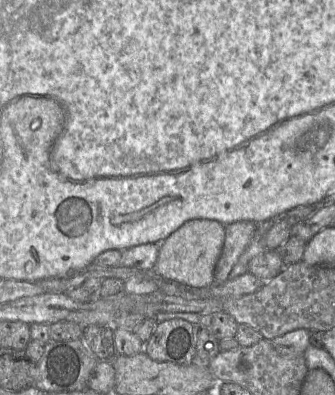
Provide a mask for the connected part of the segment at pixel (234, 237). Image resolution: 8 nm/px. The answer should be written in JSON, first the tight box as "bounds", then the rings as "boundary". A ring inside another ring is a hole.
{"bounds":[214,221,257,283],"boundary":[[[237,221],[225,225],[225,239],[221,255],[214,270],[215,283],[228,280],[231,271],[255,237],[257,224],[252,221]]]}

